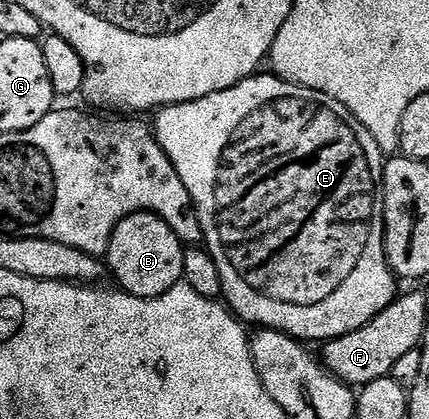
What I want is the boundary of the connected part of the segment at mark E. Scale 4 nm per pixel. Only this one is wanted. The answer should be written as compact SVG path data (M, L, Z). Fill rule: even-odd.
M274 74L263 75L249 76L231 88L200 100L158 109L153 131L177 174L181 174L181 182L185 182L185 190L189 190L191 201L195 203L195 212L203 231L203 244L211 253L213 262L217 262L217 270L221 270L222 299L226 307L244 325L272 328L300 342L336 340L345 334L353 334L353 330L361 330L361 326L377 318L377 314L381 314L381 310L388 308L397 298L397 277L389 266L383 245L381 189L385 153L377 146L373 134L369 134L369 130L365 130L365 126L361 126L361 122L357 122L354 114L341 106L341 102L329 98L329 94L290 84Z

